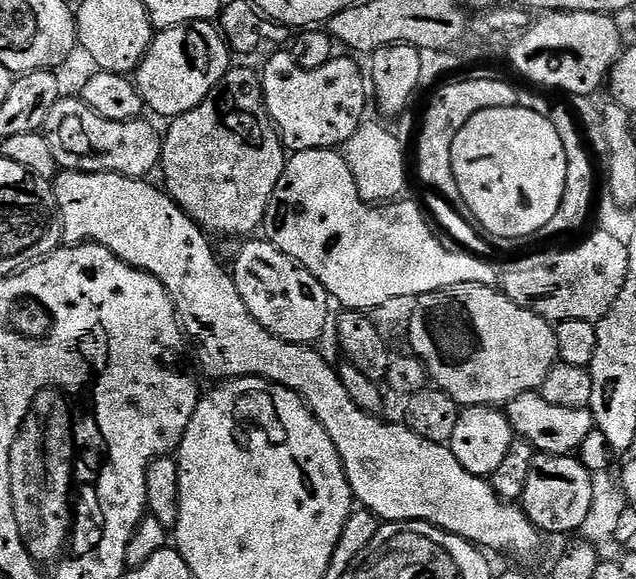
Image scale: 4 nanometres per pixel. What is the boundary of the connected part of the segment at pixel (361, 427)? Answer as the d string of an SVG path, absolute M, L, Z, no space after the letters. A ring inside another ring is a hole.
M68 170L58 171L55 179L52 181L53 193L57 199L57 214L61 217L61 231L63 240L66 245L71 244L88 244L90 242L103 246L107 250L111 250L111 254L118 256L123 262L127 262L131 267L143 270L147 274L151 274L155 278L159 278L159 282L163 282L163 286L169 292L169 297L173 300L173 305L177 311L177 319L180 320L182 329L190 341L197 340L197 344L201 349L198 350L197 356L201 359L201 364L205 367L205 372L209 376L214 376L217 382L226 380L236 380L238 376L258 376L264 380L272 380L273 383L283 386L287 390L291 390L295 395L300 396L309 409L313 411L314 418L323 426L323 430L327 430L327 434L335 442L335 450L339 450L339 458L345 467L347 480L353 491L353 499L362 509L368 510L377 515L377 519L382 522L400 522L403 520L421 520L424 524L433 524L436 528L442 528L445 532L455 534L459 538L469 540L477 545L482 550L493 552L506 552L509 556L529 556L541 544L543 539L542 533L529 521L529 515L525 512L524 507L518 506L516 503L510 502L508 499L502 498L493 488L492 483L486 477L476 476L471 474L461 465L459 458L455 458L455 454L444 444L436 444L435 442L427 442L423 438L419 438L419 434L415 434L411 429L406 428L404 423L388 424L385 420L380 420L380 415L364 412L359 406L355 406L355 402L351 398L351 394L347 394L347 386L343 386L341 377L336 367L332 368L323 357L316 351L316 347L307 344L287 344L280 340L277 336L272 336L263 326L259 326L259 322L255 322L255 318L247 310L247 306L243 302L243 298L239 294L239 290L235 286L230 269L225 268L217 261L217 256L213 253L213 248L209 245L210 237L205 229L201 228L185 211L179 207L176 202L169 197L169 193L157 188L153 184L148 184L150 181L145 178L135 176L124 176L118 172L70 172Z

